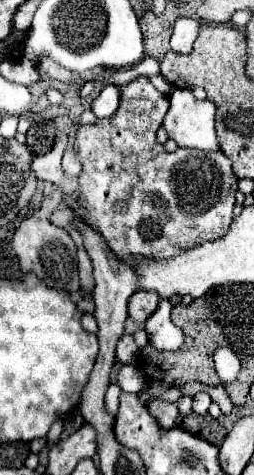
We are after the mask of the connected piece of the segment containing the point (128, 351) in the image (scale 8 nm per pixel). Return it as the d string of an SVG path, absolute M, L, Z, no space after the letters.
M123 334L117 342L117 350L115 350L115 356L121 364L135 364L137 362L137 344L133 340L131 334Z

